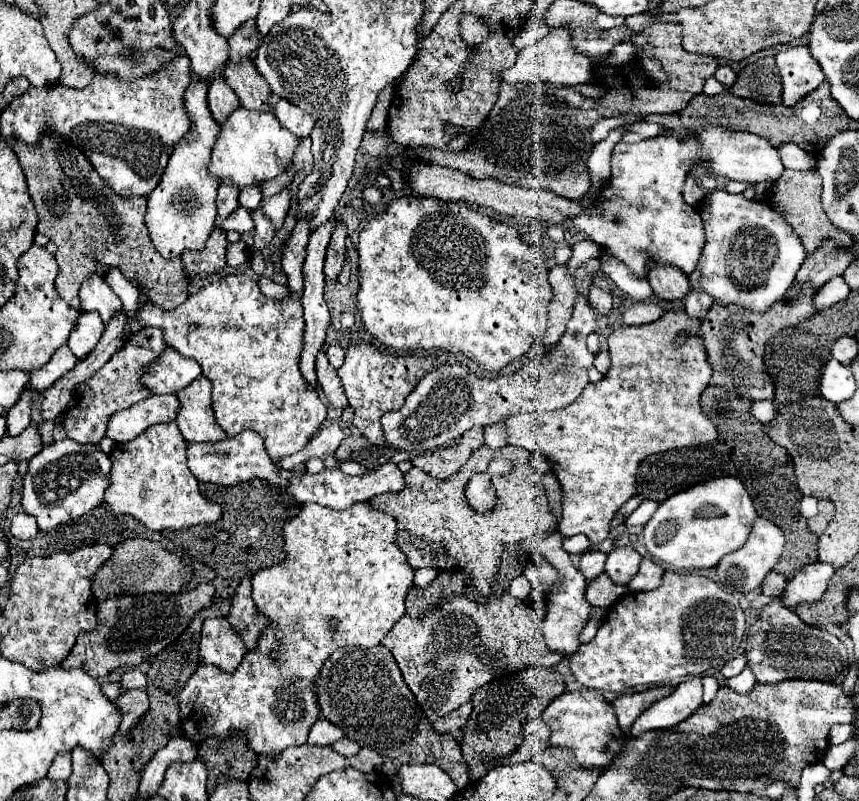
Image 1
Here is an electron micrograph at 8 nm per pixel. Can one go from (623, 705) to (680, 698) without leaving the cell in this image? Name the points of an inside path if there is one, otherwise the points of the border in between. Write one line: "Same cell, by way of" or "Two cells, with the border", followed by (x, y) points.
Two cells, with the border (630, 736), (630, 728), (641, 716), (641, 713), (651, 707), (653, 703), (671, 695), (674, 688)

